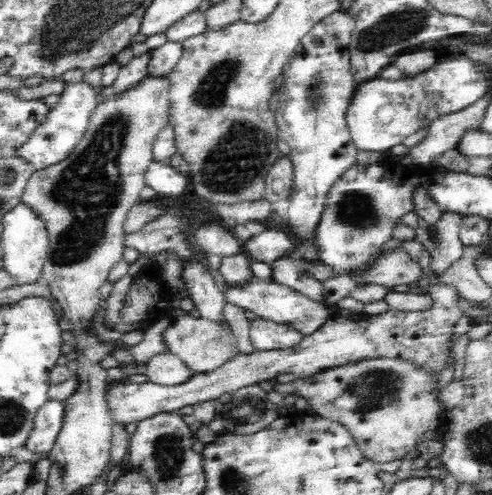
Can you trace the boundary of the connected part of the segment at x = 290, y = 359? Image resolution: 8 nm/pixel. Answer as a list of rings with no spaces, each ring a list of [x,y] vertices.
[[[435,284],[430,295],[433,307],[423,312],[398,312],[390,308],[383,314],[367,315],[364,312],[340,310],[330,314],[325,324],[304,336],[297,344],[287,350],[253,351],[249,354],[237,354],[227,360],[223,366],[189,377],[187,382],[163,386],[151,382],[125,383],[111,382],[106,401],[112,413],[112,424],[129,424],[151,418],[159,413],[175,412],[183,406],[195,405],[219,398],[225,392],[232,394],[240,388],[276,379],[279,374],[292,372],[295,378],[309,378],[334,366],[347,365],[348,362],[359,362],[375,357],[397,358],[411,361],[421,366],[425,372],[441,373],[445,368],[449,343],[457,320],[463,316],[458,306],[457,291],[449,285]]]

